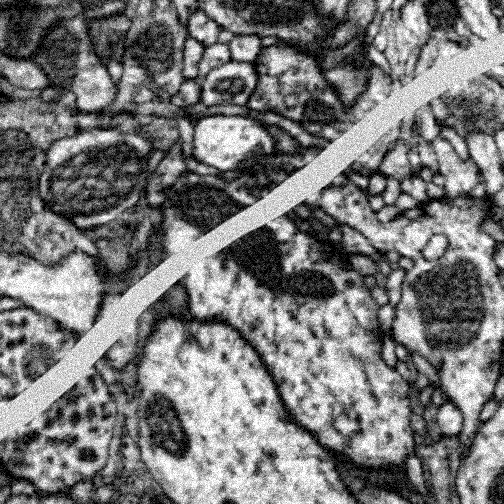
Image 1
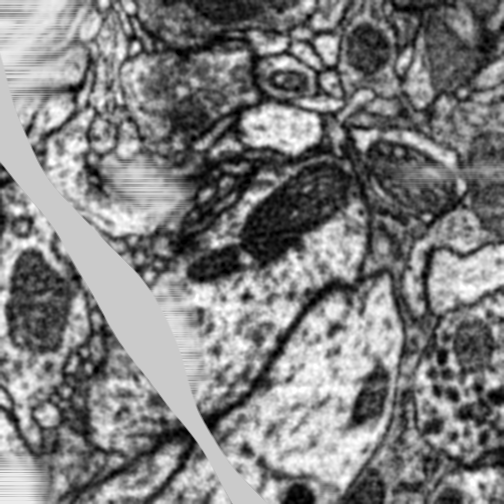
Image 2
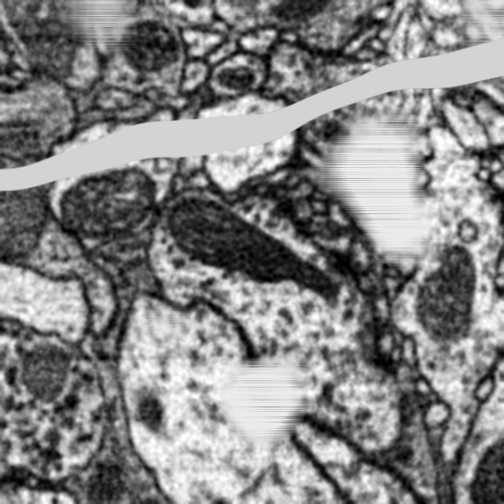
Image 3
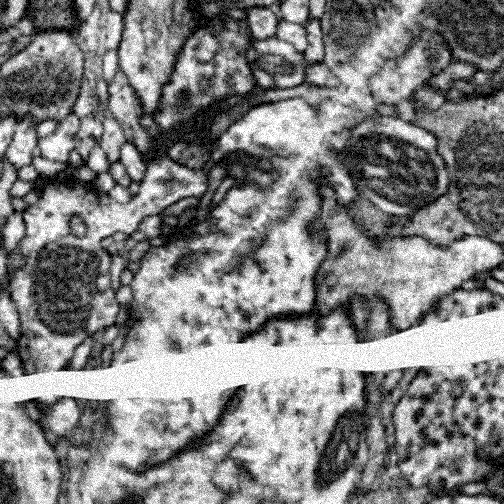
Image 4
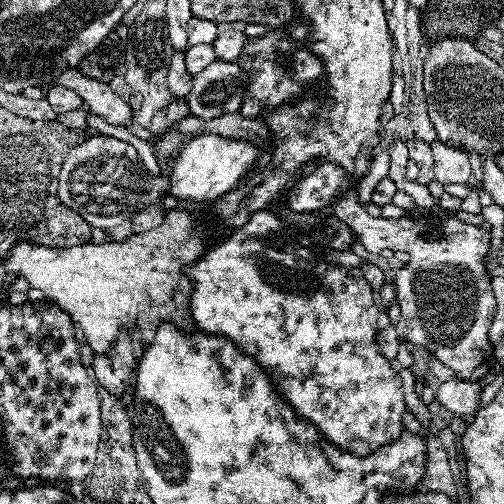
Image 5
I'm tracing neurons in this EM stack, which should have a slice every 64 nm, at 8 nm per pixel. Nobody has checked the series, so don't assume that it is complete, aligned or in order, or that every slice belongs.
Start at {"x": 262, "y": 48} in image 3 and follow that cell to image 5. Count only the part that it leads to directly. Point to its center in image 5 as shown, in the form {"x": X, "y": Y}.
{"x": 228, "y": 47}

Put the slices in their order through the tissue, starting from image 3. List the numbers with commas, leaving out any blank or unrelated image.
3, 2, 1, 4, 5

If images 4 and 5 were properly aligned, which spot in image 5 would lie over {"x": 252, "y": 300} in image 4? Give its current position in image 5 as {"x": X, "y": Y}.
{"x": 249, "y": 315}

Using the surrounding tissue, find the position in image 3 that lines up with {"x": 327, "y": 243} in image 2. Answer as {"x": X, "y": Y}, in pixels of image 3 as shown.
{"x": 205, "y": 278}

